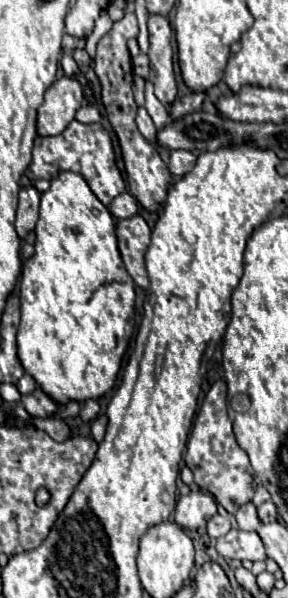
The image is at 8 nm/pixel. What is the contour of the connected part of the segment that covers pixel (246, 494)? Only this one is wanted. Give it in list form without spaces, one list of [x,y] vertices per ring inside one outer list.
[[[217,381],[209,389],[197,413],[197,419],[193,423],[191,437],[187,443],[185,463],[193,471],[195,483],[201,489],[209,491],[217,499],[217,503],[223,505],[229,513],[235,513],[239,505],[253,499],[253,493],[255,493],[253,469],[251,469],[247,453],[243,453],[243,449],[239,447],[233,435],[233,425],[227,415],[227,385],[223,381]]]

